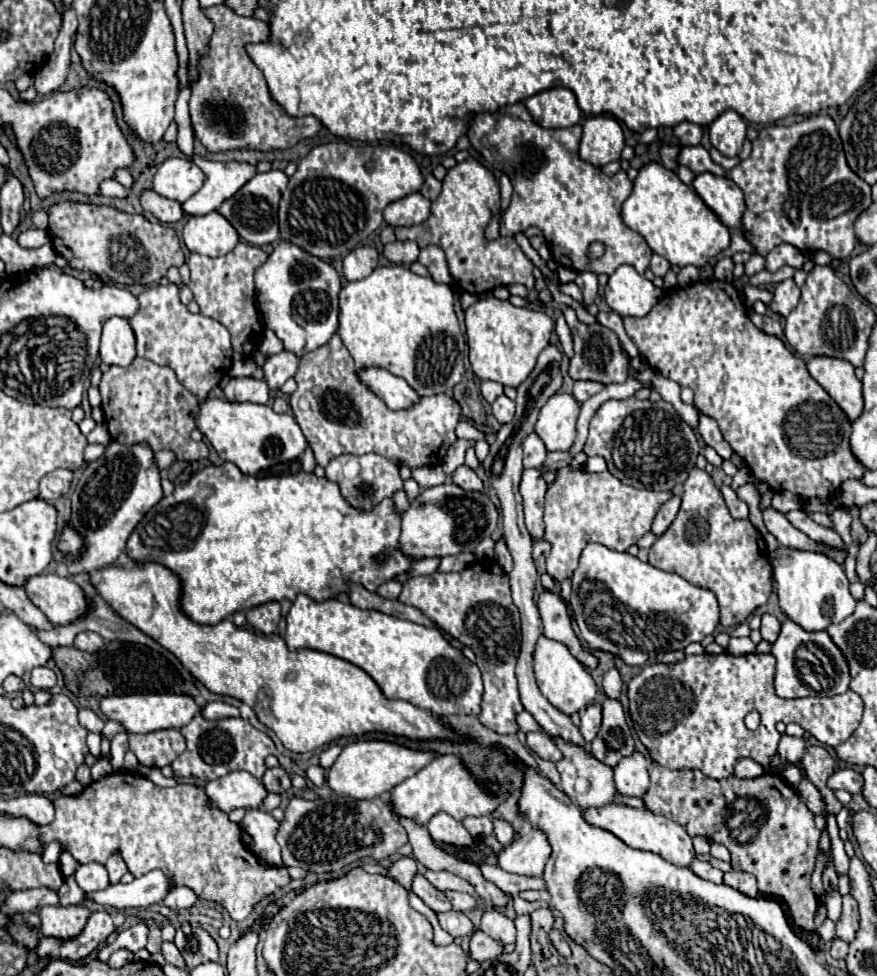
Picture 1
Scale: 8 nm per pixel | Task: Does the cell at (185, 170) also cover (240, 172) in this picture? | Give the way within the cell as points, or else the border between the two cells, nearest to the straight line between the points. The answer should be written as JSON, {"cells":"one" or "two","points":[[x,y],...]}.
{"cells":"two","points":[[182,204],[188,201],[196,191],[199,191],[205,181],[204,172],[190,157]]}

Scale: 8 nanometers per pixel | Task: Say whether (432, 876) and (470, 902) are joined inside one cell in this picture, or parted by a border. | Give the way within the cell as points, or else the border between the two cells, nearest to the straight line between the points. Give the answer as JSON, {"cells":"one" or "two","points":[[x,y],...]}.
{"cells":"two","points":[[444,892],[447,890],[454,890],[469,893],[470,895],[475,896]]}

